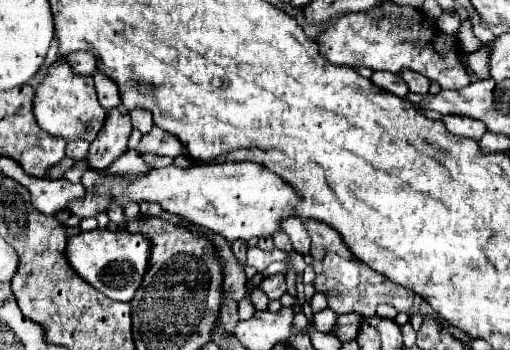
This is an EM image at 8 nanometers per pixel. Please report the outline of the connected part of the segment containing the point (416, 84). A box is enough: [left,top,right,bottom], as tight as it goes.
[400,70,430,94]

